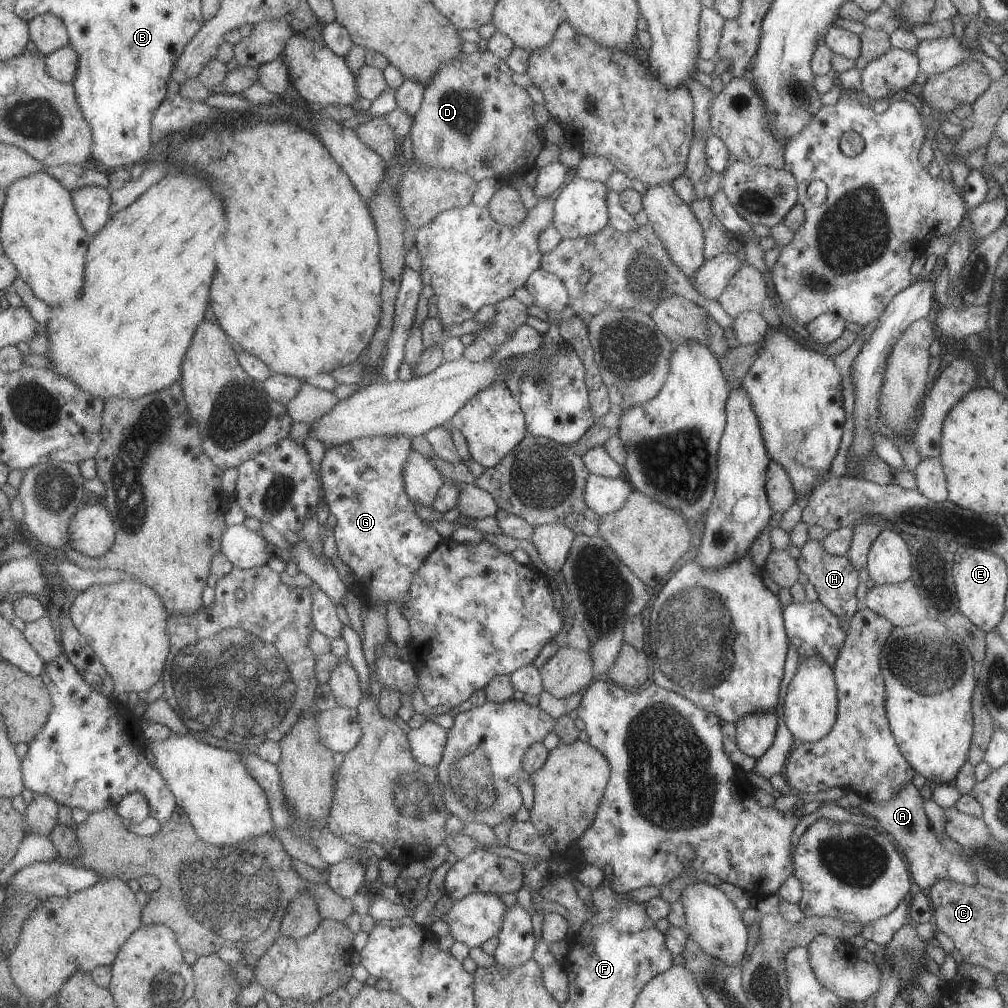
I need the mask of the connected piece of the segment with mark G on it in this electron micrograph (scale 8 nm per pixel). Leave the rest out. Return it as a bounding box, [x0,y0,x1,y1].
[321,435,441,612]

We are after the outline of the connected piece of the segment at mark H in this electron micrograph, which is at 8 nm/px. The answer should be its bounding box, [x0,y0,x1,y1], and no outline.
[796,537,858,620]

